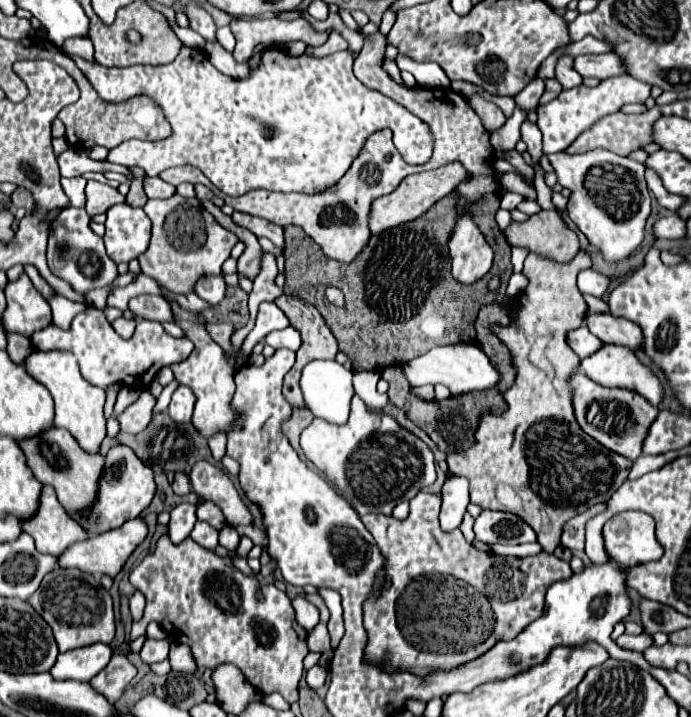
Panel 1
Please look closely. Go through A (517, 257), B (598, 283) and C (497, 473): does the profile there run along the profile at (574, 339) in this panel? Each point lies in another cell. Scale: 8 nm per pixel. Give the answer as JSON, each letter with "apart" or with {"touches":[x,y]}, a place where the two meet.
{"A":"apart","B":"apart","C":{"touches":[568,343]}}

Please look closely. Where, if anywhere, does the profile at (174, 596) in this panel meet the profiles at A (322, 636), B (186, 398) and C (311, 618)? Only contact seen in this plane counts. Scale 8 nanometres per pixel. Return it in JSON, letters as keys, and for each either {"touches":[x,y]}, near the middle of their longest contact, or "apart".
{"A":{"touches":[307,642]},"B":"apart","C":{"touches":[296,619]}}

